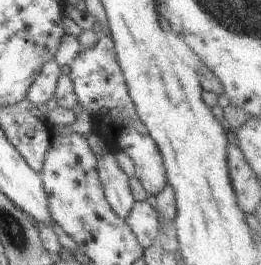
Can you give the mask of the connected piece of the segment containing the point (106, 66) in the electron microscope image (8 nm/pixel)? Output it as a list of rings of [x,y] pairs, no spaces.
[[[98,28],[97,34],[99,41],[95,43],[95,47],[81,50],[66,70],[73,83],[77,103],[81,110],[89,111],[93,127],[97,127],[97,133],[108,146],[129,155],[135,165],[134,176],[139,179],[145,191],[149,195],[159,195],[168,184],[163,157],[137,115],[121,66],[116,58],[113,38],[103,34]]]

